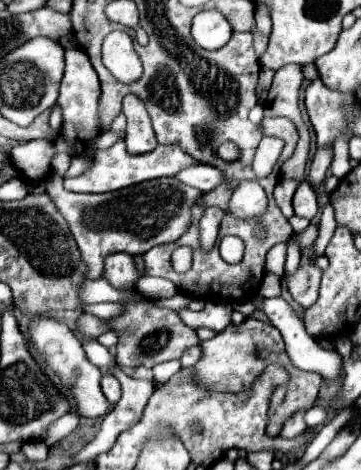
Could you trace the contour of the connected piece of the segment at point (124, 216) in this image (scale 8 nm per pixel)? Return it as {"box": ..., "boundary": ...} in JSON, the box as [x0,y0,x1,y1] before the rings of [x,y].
{"box":[47,174,201,280],"boundary":[[[53,174],[47,178],[47,194],[67,220],[71,234],[85,260],[91,280],[103,278],[103,262],[111,252],[127,252],[131,256],[145,254],[157,244],[175,242],[189,226],[191,206],[201,190],[181,184],[175,178],[147,180],[131,188],[107,194],[75,194],[63,188],[63,178]]]}

